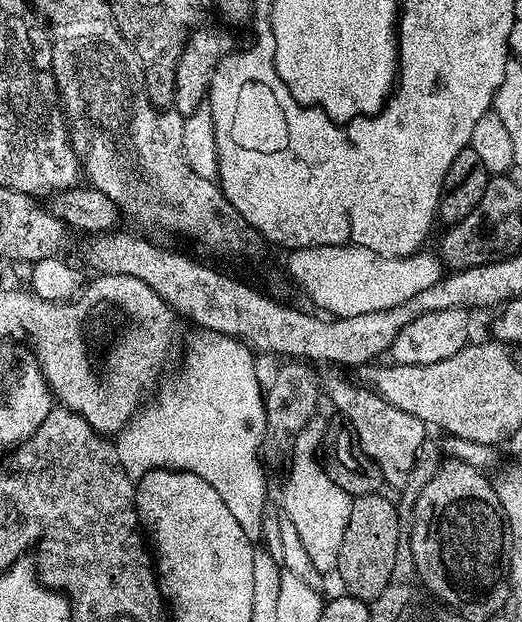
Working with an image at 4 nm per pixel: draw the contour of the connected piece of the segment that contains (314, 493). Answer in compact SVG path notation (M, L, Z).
M321 418L309 420L306 429L294 441L289 457L290 473L282 488L281 507L296 526L300 541L314 566L323 574L333 573L340 558L340 542L344 542L344 530L348 526L351 496L326 473L323 461L318 455L322 447L322 436L326 433L327 421Z

